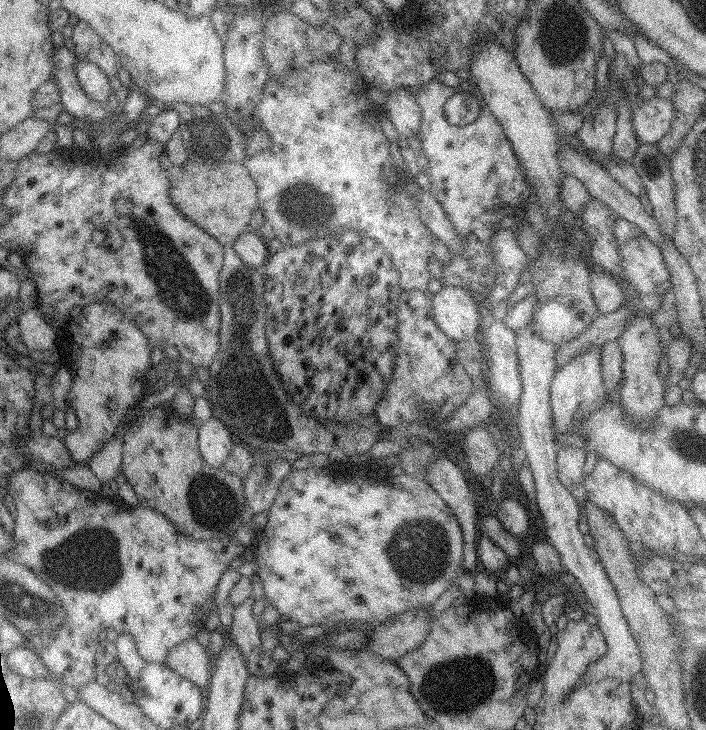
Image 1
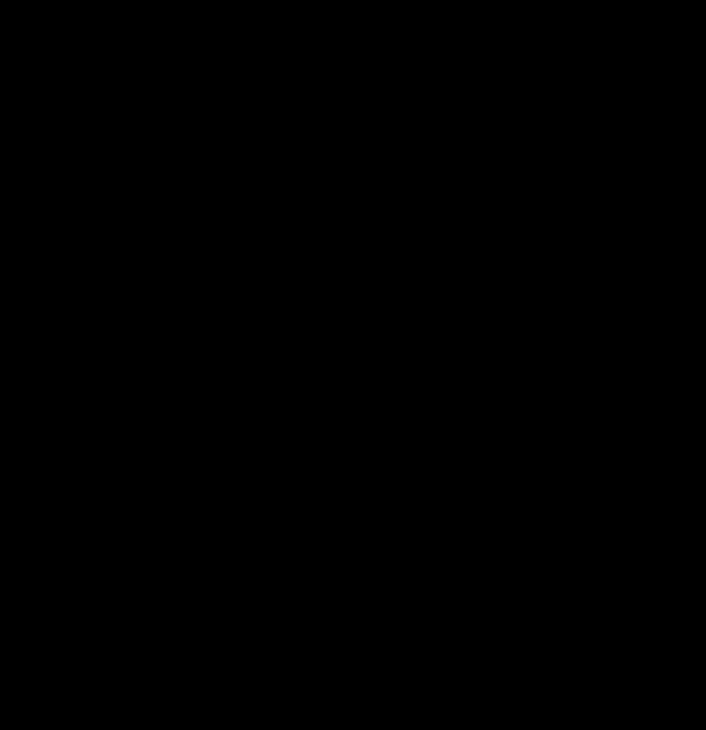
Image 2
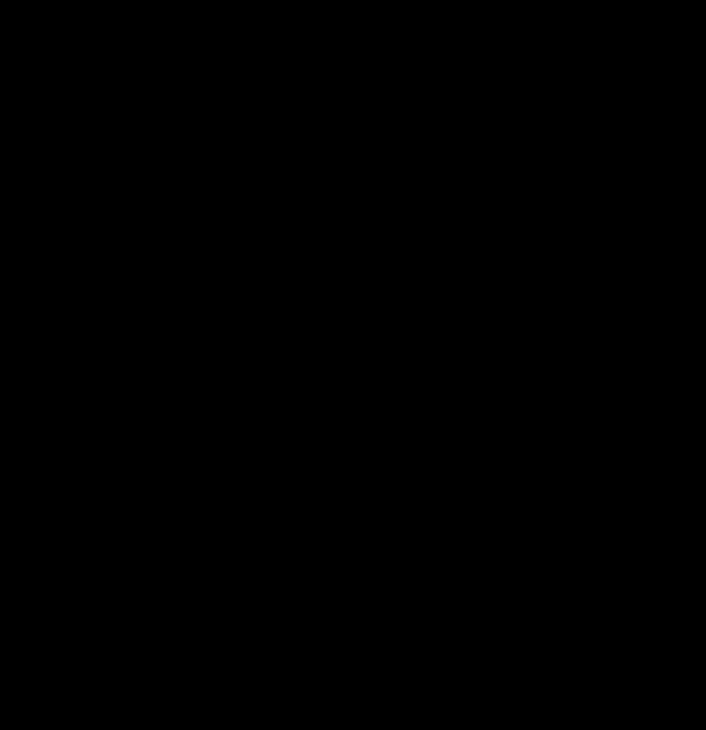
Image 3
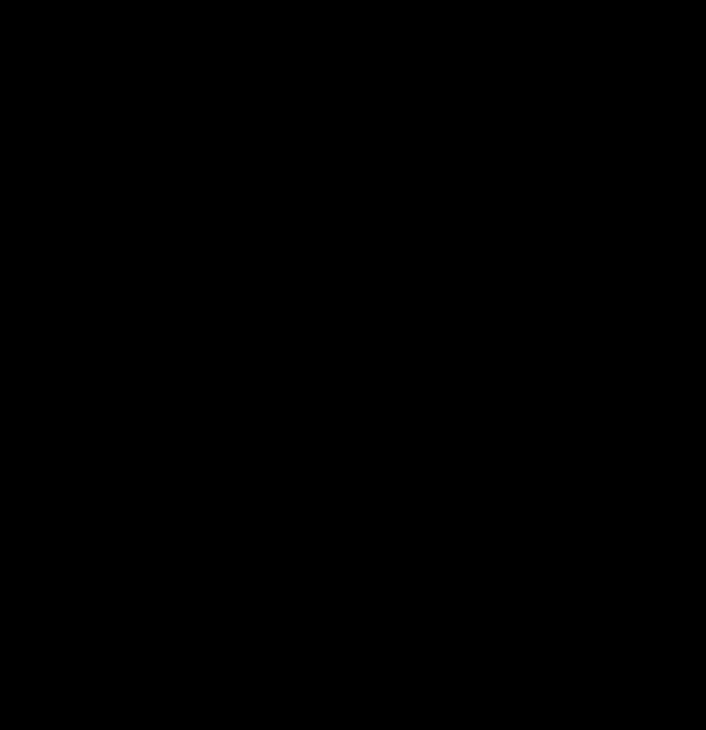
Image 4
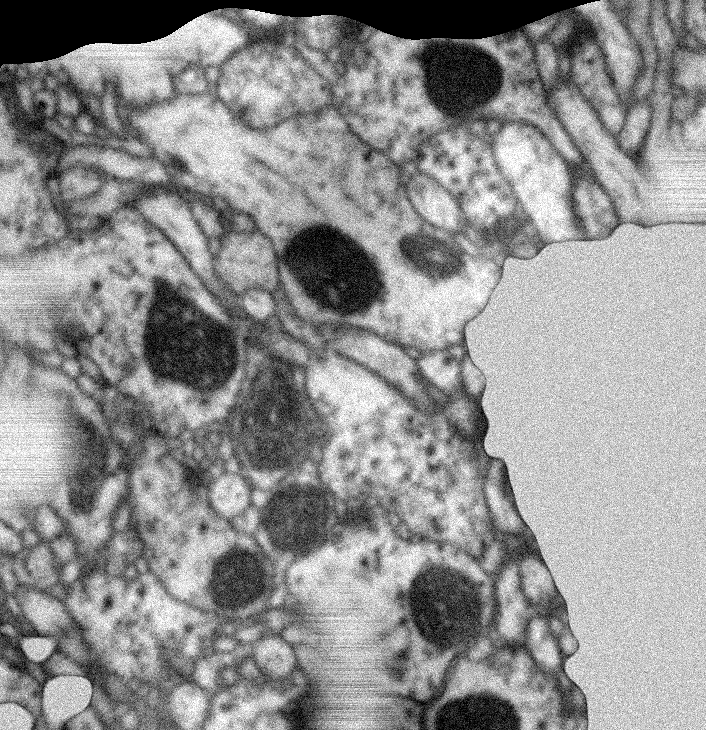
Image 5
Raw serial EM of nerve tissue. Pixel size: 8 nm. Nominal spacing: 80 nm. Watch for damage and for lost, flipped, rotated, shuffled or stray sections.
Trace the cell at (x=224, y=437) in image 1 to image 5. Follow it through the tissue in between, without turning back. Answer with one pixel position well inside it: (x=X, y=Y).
(x=228, y=495)

